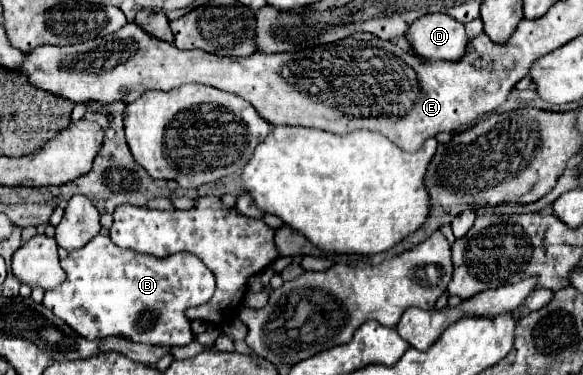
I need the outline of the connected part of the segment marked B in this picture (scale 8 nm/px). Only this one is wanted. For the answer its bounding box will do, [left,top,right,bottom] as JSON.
[42,235,214,347]

